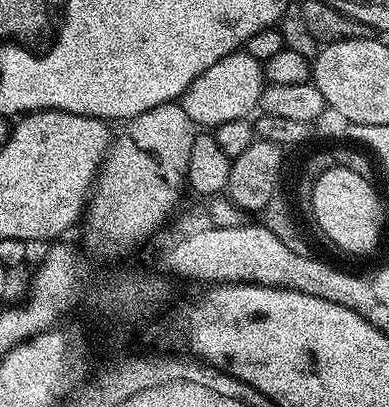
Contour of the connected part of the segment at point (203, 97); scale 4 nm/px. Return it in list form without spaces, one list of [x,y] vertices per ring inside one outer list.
[[[239,50],[220,58],[216,66],[208,66],[200,78],[186,87],[180,103],[184,114],[188,114],[196,126],[213,130],[224,122],[247,119],[251,115],[249,112],[258,108],[260,94],[266,85],[263,61],[252,58],[245,50]]]

